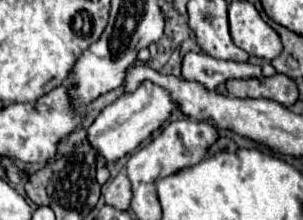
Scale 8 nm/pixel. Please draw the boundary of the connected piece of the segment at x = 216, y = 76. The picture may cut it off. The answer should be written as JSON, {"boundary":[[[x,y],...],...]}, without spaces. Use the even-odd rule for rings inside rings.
{"boundary":[[[187,53],[181,61],[181,77],[193,79],[207,89],[217,89],[217,85],[225,83],[227,79],[249,79],[261,77],[261,67],[237,61],[223,61],[211,57],[207,53]]]}

